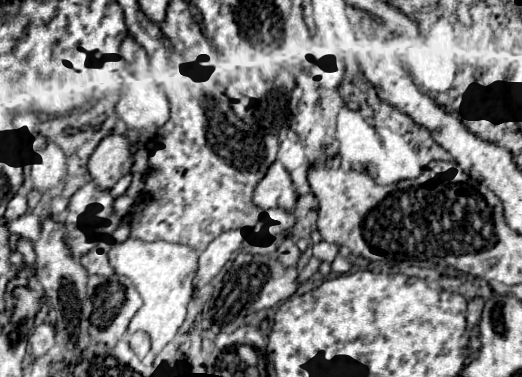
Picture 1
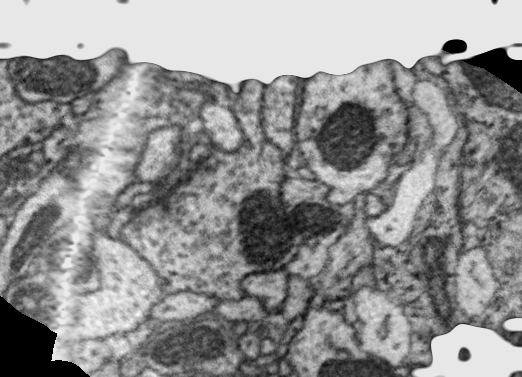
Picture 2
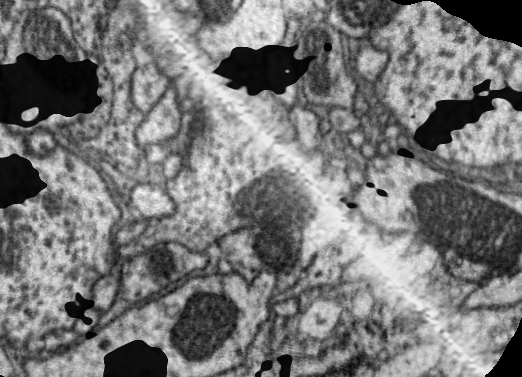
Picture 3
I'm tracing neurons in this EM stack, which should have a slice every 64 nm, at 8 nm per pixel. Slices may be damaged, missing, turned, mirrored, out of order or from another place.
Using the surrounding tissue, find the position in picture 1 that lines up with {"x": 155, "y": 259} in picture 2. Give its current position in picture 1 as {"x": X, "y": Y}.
{"x": 171, "y": 235}

